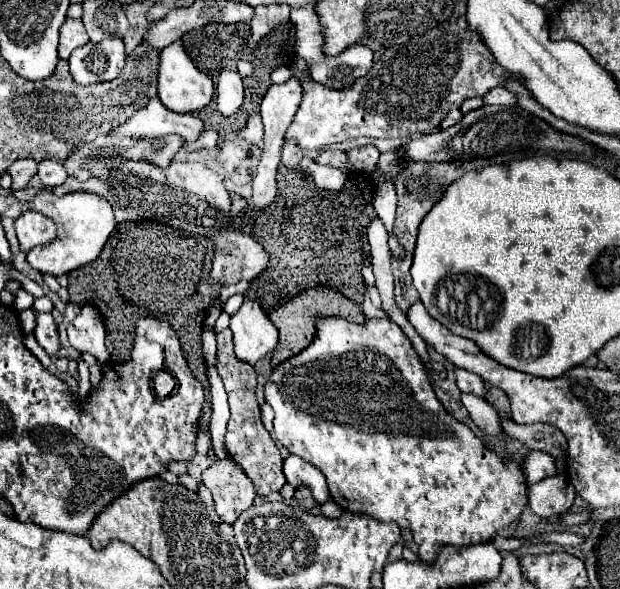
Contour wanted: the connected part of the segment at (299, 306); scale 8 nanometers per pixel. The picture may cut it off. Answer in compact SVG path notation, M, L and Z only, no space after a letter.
M313 286L313 288L305 288L303 292L299 292L295 298L291 298L285 306L273 310L269 314L269 320L277 326L279 330L279 344L271 354L271 366L277 368L281 362L289 360L291 356L299 354L303 348L309 346L309 342L313 340L313 318L315 316L341 316L353 322L363 322L365 316L363 312L357 308L355 302L351 302L347 296L343 296L341 292L329 288L329 286Z

